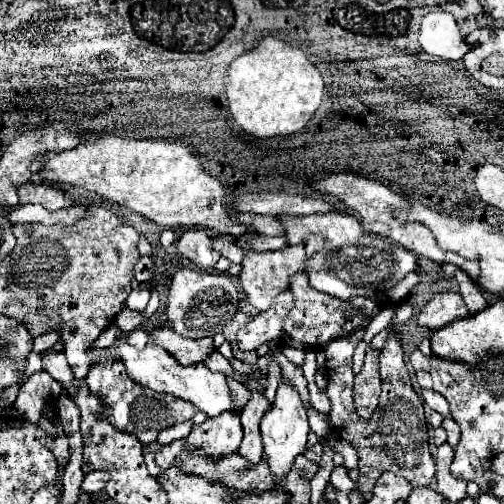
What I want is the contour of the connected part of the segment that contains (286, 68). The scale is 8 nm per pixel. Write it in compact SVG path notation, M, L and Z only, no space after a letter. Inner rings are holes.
M271 35L225 69L226 85L229 113L237 125L253 137L275 137L301 131L321 105L325 87L321 73L307 61L299 47L291 47Z

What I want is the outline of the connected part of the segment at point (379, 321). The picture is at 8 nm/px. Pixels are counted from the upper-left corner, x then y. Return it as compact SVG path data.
M392 306L383 308L368 324L363 340L369 343L372 338L383 329L391 326L395 315L395 308Z

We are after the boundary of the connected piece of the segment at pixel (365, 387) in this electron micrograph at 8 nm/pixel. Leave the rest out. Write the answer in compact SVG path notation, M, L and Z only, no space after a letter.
M367 347L365 365L359 375L355 375L353 387L353 403L355 411L361 419L369 419L379 405L381 379L379 379L379 351L375 347Z

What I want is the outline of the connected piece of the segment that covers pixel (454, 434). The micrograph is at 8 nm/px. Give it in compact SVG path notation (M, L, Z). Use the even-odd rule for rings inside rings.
M445 417L445 421L443 421L443 429L447 431L447 443L451 445L451 447L455 447L457 443L459 443L459 425L455 423L455 419L453 417Z

